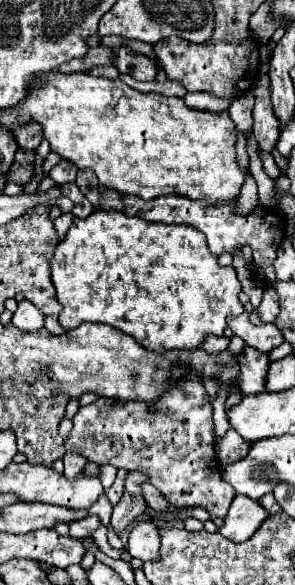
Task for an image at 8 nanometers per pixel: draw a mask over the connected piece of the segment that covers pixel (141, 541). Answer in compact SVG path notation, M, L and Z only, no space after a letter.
M138 521L128 537L128 553L142 561L156 561L160 549L160 535L156 525L148 521Z

